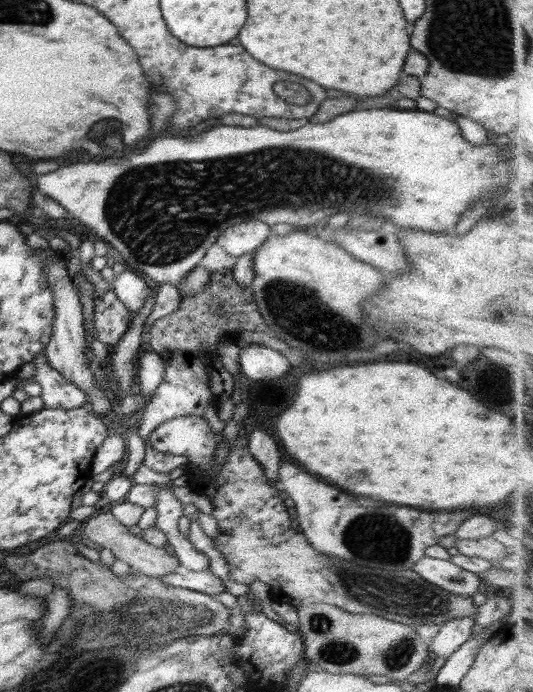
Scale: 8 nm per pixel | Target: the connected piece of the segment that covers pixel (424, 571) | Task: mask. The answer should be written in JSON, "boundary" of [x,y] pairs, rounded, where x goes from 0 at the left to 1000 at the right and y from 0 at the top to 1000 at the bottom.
{"boundary":[[[795,802],[773,822],[794,837],[848,858],[889,864],[914,863],[899,832],[848,815],[844,808],[831,809]]]}

